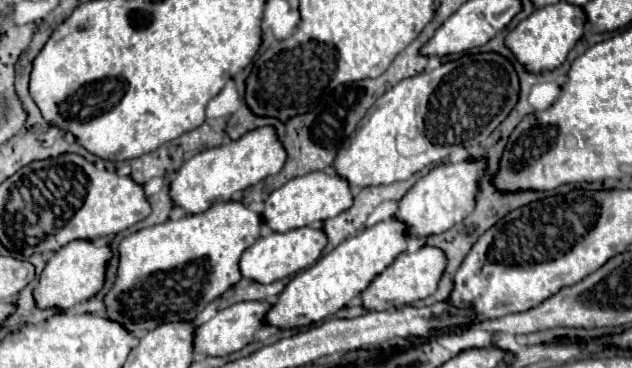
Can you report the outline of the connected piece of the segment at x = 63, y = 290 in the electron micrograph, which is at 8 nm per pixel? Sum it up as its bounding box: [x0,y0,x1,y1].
[32,240,112,310]

